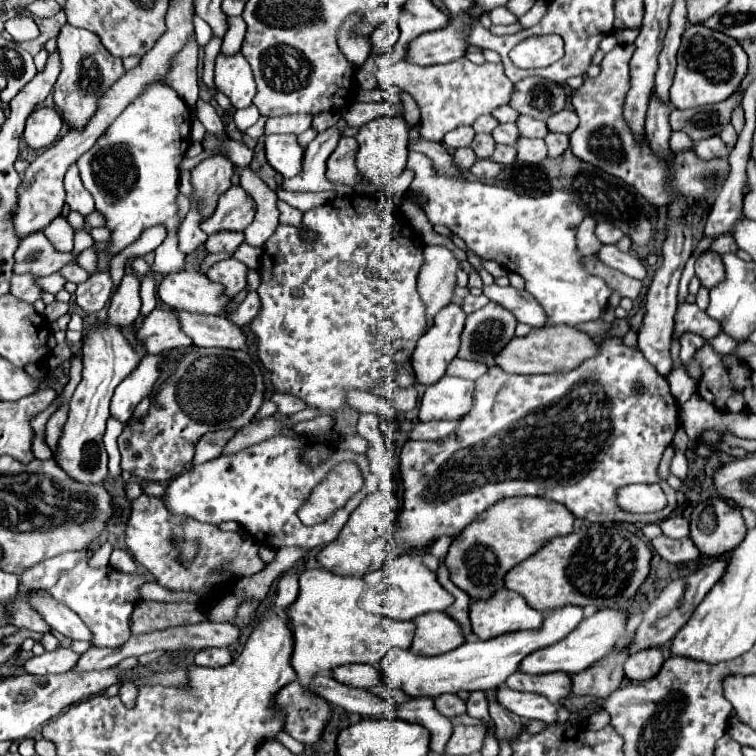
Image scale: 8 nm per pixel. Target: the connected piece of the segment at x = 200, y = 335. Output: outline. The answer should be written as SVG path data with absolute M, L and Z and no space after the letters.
M168 308L176 314L182 332L192 338L194 346L218 346L218 348L232 348L242 350L246 346L246 336L240 328L228 322L224 316L214 314L198 314L178 308Z

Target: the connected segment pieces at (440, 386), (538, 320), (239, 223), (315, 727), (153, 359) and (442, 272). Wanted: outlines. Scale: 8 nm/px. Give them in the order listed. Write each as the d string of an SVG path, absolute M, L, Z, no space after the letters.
M444 376L442 380L426 388L420 402L418 418L422 422L460 420L472 408L472 394L474 394L472 380Z
M498 284L484 286L482 292L488 300L510 310L518 322L524 322L532 328L544 326L544 310L540 308L540 304L536 304L536 300L532 300L532 296L528 296L528 292L516 290L512 286L500 288Z
M232 186L228 192L220 194L216 210L210 218L206 218L200 228L206 234L232 230L242 232L248 224L252 224L256 214L256 204L250 194L242 190L242 186Z
M296 680L278 690L274 706L280 708L280 714L284 716L286 732L306 746L322 736L322 730L332 716L332 706L326 700L320 700L312 690L302 690Z
M146 354L142 356L140 364L116 386L114 400L110 404L110 414L126 420L132 416L134 408L152 394L156 380L160 378L160 364L164 362L164 354Z
M426 246L424 248L424 268L420 270L420 296L428 308L428 326L432 326L432 316L452 302L452 292L456 288L456 270L460 260L446 246Z

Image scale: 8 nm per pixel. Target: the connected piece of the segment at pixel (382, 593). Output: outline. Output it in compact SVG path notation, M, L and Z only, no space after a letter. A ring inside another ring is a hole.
M404 554L398 558L390 558L380 570L368 572L362 580L366 586L360 596L360 606L372 614L396 620L414 620L416 616L432 610L446 610L454 602L454 596L438 582L436 572L428 570L422 564L420 554Z

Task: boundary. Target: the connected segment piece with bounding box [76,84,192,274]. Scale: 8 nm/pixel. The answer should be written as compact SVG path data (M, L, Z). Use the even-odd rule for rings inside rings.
M152 84L140 98L136 98L116 120L114 124L96 140L96 144L78 158L78 168L84 186L96 200L96 210L106 216L106 228L112 230L108 252L118 254L130 246L142 230L162 224L166 228L166 238L162 242L162 262L160 272L180 272L184 268L184 254L178 250L178 228L182 216L178 214L178 164L182 154L190 146L192 130L192 110L186 102L166 84Z

